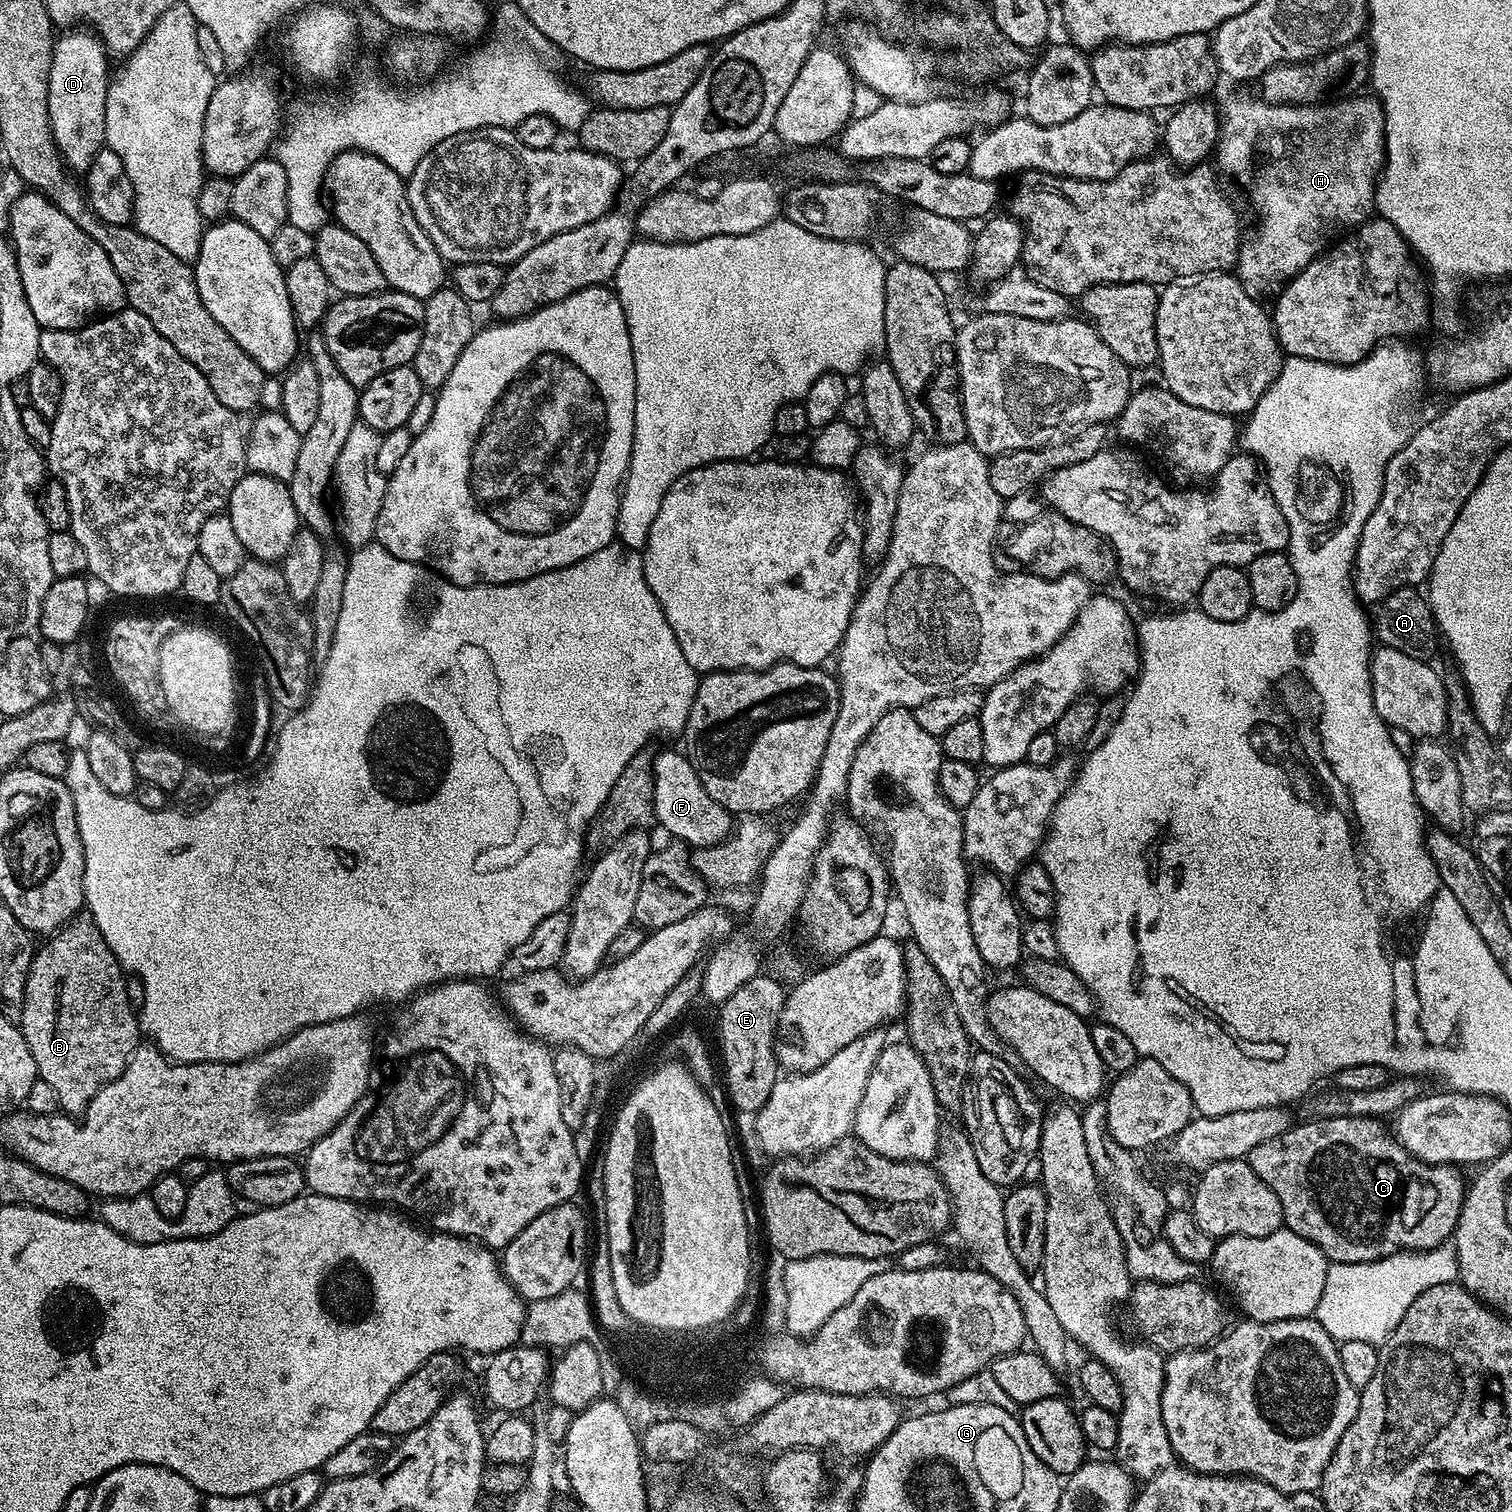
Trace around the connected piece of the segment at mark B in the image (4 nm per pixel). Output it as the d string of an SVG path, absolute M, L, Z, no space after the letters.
M73 916L63 928L45 940L48 941L32 953L18 1027L26 1038L26 1046L30 1046L30 1054L34 1054L37 1077L45 1080L57 1095L59 1111L83 1114L94 1094L122 1074L132 1051L138 1047L142 1036L138 1012L130 1006L130 998L126 998L126 973L114 958L110 946L106 946L91 916Z

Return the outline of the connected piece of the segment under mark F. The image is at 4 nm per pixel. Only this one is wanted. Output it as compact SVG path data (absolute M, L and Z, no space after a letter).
M683 751L656 752L652 762L654 780L654 798L652 814L657 825L661 824L672 838L683 841L693 849L709 848L720 844L732 833L734 827L733 813L725 810L710 794L698 778L692 763Z

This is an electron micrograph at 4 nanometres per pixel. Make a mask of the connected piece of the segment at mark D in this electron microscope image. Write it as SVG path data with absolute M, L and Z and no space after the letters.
M68 30L64 37L57 39L52 45L52 69L50 70L50 94L48 95L48 105L50 106L50 126L54 134L54 142L58 146L60 156L64 159L65 165L73 173L83 174L88 171L90 162L94 162L94 154L98 154L98 150L105 148L104 131L106 130L106 94L108 93L108 85L110 83L110 71L108 72L108 59L110 53L104 46L104 41L99 36L91 31L83 30L84 32L72 32L76 30Z

